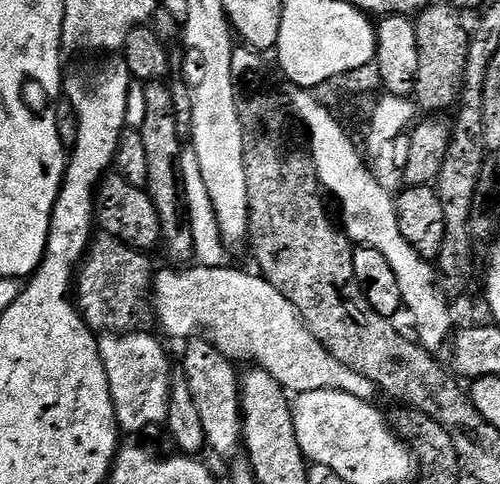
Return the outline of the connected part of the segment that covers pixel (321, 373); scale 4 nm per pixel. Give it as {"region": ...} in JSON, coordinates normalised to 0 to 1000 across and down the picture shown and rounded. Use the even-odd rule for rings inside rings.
{"region":[[[384,550],[366,564],[348,562],[342,554],[326,554],[308,564],[306,570],[306,653],[326,676],[326,686],[334,694],[344,694],[350,702],[374,707],[384,700],[404,680],[414,682],[428,717],[446,723],[478,694],[478,711],[486,719],[496,719],[512,736],[516,758],[526,760],[554,791],[576,812],[596,814],[602,810],[624,810],[626,806],[674,806],[676,810],[696,810],[706,814],[706,822],[748,829],[754,804],[730,773],[714,773],[714,764],[698,764],[610,674],[610,665],[598,653],[598,643],[576,624],[544,587],[526,576],[524,568],[508,566],[500,570],[494,562],[482,562],[466,550],[442,554],[404,554]]]}

